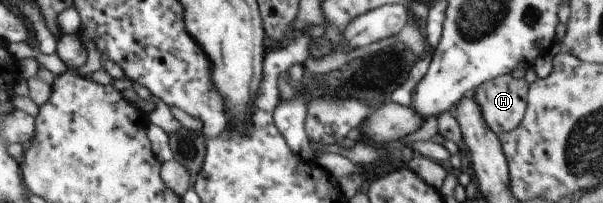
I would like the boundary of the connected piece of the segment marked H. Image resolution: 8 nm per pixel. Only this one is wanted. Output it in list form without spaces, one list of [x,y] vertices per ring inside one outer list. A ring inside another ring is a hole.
[[[510,74],[487,80],[472,92],[483,119],[497,137],[520,124],[526,106],[527,88],[524,79],[512,78]]]

